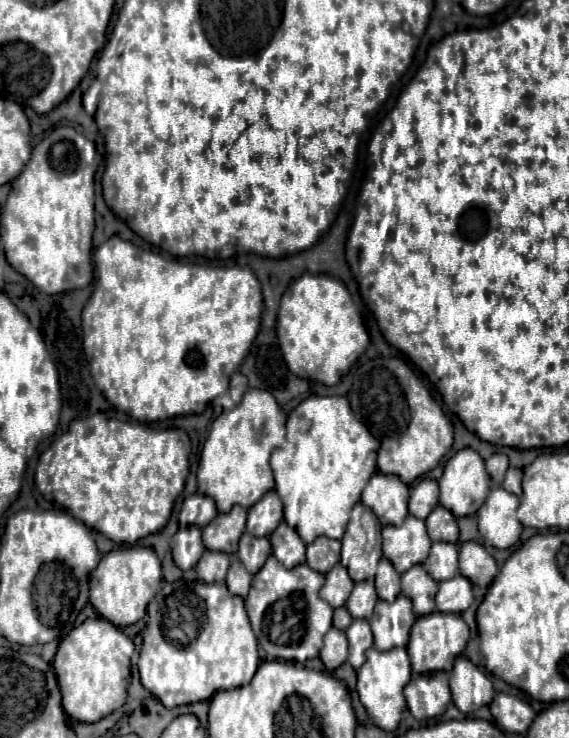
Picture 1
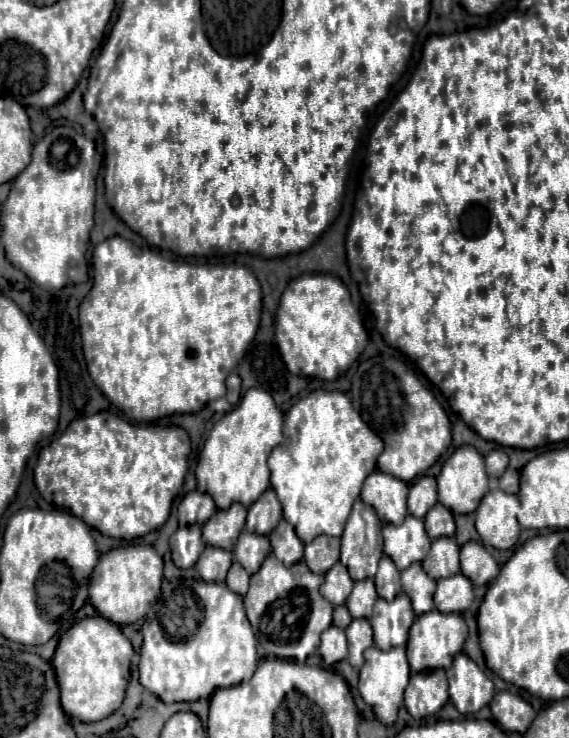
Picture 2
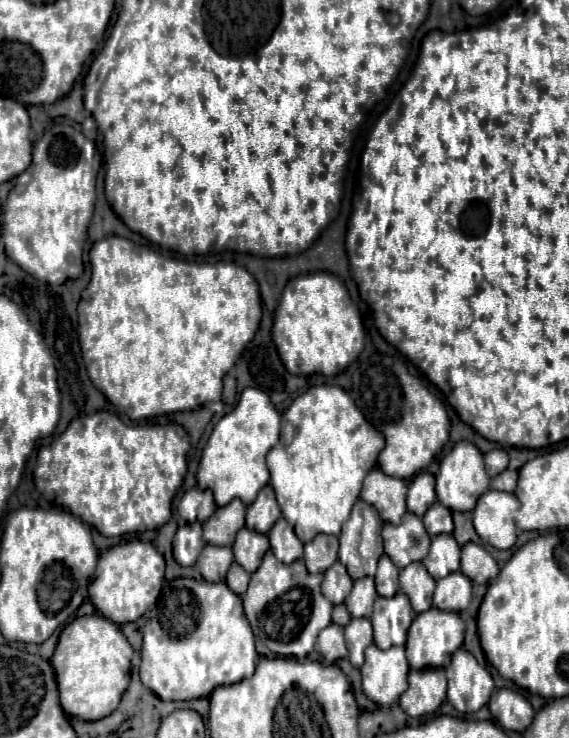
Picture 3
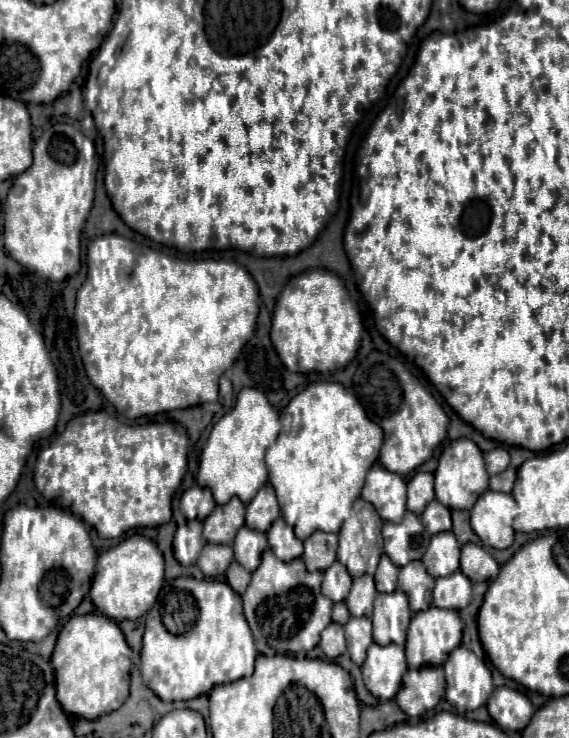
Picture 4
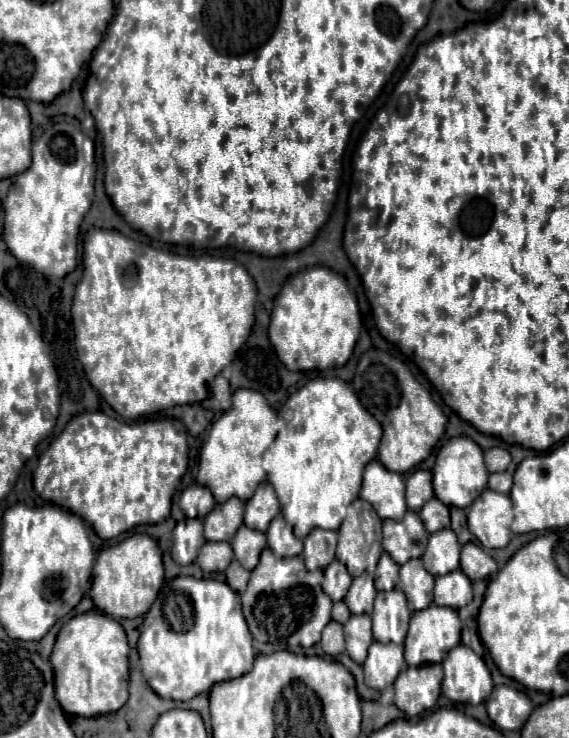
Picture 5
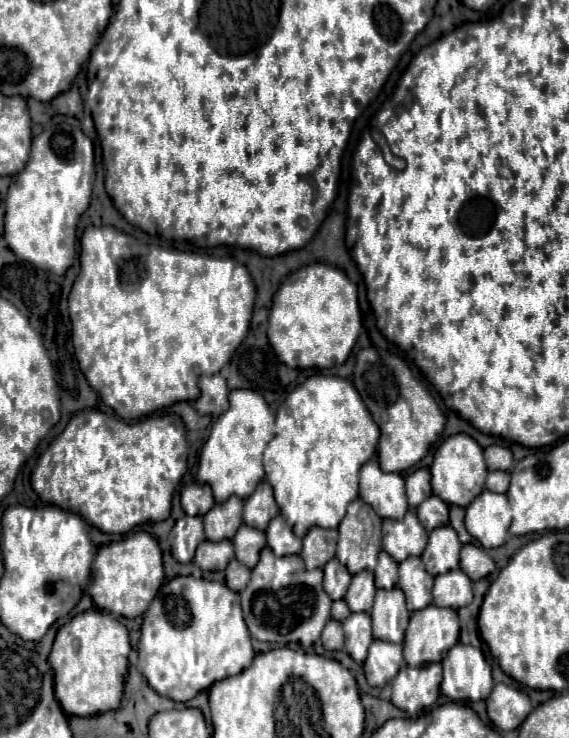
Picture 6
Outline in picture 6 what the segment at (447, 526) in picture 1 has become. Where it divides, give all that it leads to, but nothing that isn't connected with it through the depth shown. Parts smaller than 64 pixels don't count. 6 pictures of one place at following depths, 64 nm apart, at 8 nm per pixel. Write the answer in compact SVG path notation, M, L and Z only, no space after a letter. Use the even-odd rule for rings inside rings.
M430 496L416 508L418 520L424 524L424 528L430 532L432 528L448 524L448 504L444 504L438 496Z

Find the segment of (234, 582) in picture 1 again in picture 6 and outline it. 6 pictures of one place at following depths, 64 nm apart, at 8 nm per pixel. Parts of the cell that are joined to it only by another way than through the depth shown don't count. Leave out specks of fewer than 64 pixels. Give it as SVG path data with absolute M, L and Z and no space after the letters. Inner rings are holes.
M232 560L226 568L226 584L228 588L232 588L234 592L242 592L246 588L250 580L250 570L244 568L244 564L240 564L238 560Z

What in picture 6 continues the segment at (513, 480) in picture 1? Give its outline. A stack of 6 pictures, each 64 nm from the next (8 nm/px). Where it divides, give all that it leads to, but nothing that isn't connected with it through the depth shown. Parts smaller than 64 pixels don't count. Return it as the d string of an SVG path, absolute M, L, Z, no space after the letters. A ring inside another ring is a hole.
M490 472L486 478L486 488L492 492L506 492L510 484L510 472Z

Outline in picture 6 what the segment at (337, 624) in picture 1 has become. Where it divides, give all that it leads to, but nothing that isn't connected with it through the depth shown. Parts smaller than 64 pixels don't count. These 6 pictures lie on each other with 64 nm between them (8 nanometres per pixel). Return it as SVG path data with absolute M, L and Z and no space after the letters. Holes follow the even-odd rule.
M336 600L336 602L332 604L332 618L344 622L348 616L350 616L350 608L346 606L346 602L344 602L344 600Z

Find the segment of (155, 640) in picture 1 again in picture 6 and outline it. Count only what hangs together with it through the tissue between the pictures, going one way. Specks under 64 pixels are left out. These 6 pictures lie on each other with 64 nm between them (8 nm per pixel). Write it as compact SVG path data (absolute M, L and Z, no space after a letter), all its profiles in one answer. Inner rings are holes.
M176 576L164 584L160 596L144 614L142 636L138 642L138 668L160 696L188 702L198 692L206 692L216 680L240 674L252 664L252 658L254 648L242 618L240 596L222 582ZM168 594L186 600L188 624L182 628L174 626L164 612L164 598Z

